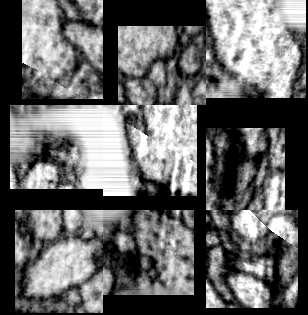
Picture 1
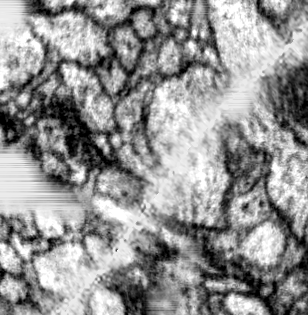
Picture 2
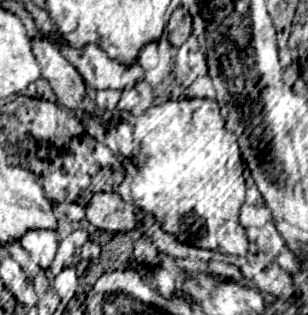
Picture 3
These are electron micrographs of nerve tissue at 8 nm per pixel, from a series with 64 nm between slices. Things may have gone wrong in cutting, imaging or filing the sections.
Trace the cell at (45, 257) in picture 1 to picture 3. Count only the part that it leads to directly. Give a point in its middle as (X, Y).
(16, 282)

